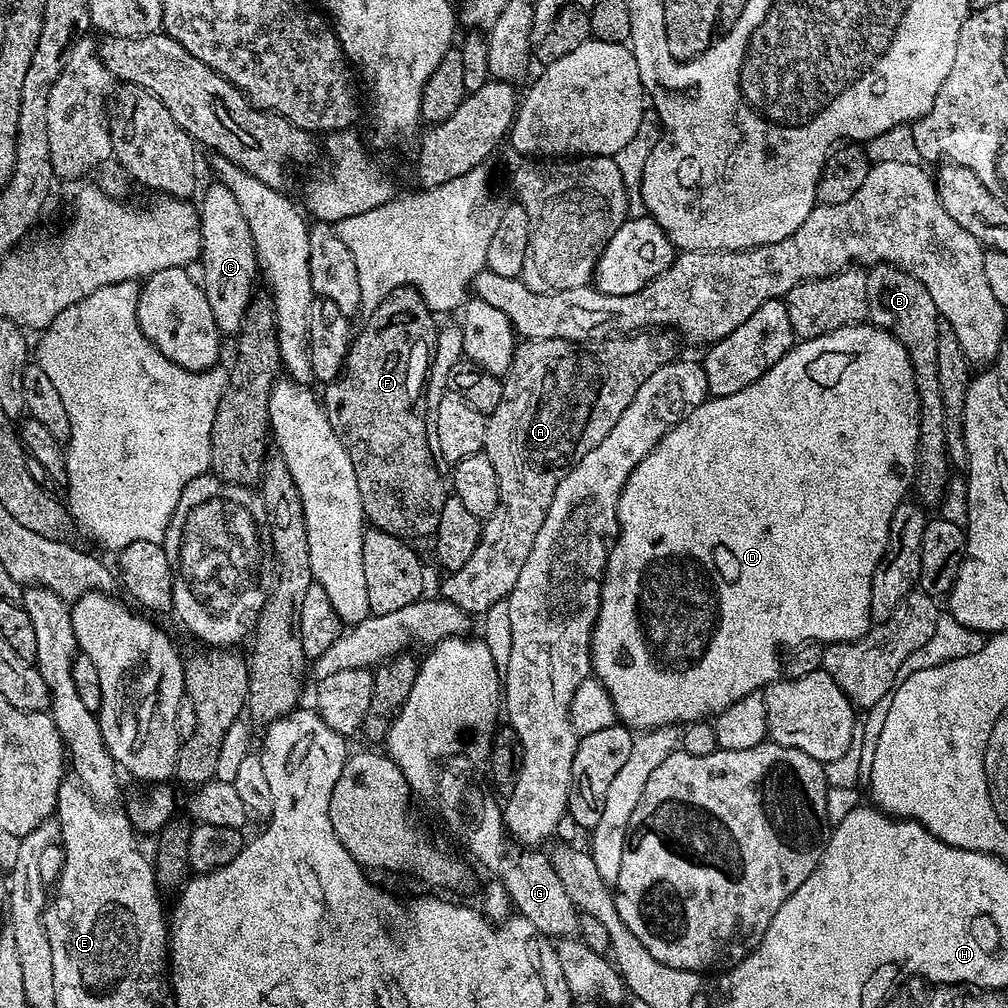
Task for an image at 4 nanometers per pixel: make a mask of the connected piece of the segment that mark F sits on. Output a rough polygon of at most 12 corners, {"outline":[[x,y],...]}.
{"outline":[[415,290],[359,329],[324,412],[364,519],[431,537],[447,502],[424,389],[437,317]]}

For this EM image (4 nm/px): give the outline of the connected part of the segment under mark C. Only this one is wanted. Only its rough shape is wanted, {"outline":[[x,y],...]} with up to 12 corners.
{"outline":[[238,198],[198,200],[202,287],[221,333],[239,333],[258,265]]}

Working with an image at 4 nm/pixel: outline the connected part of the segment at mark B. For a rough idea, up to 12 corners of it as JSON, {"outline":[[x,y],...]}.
{"outline":[[894,264],[867,269],[868,320],[908,351],[920,395],[914,492],[944,497],[950,461],[938,390],[941,321]]}

